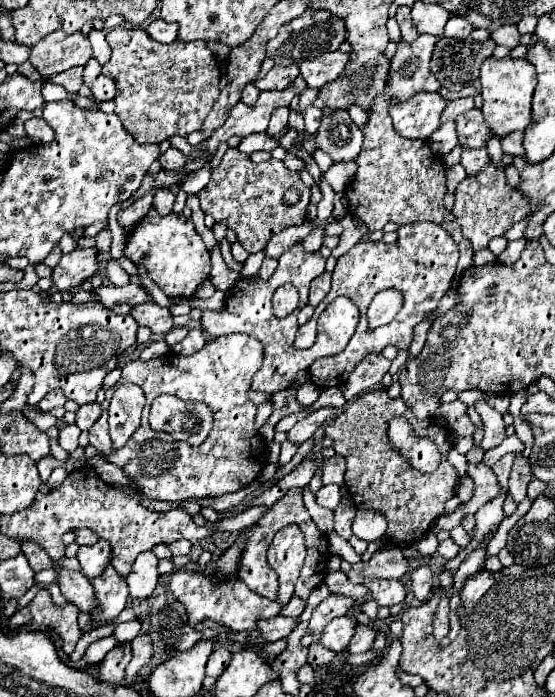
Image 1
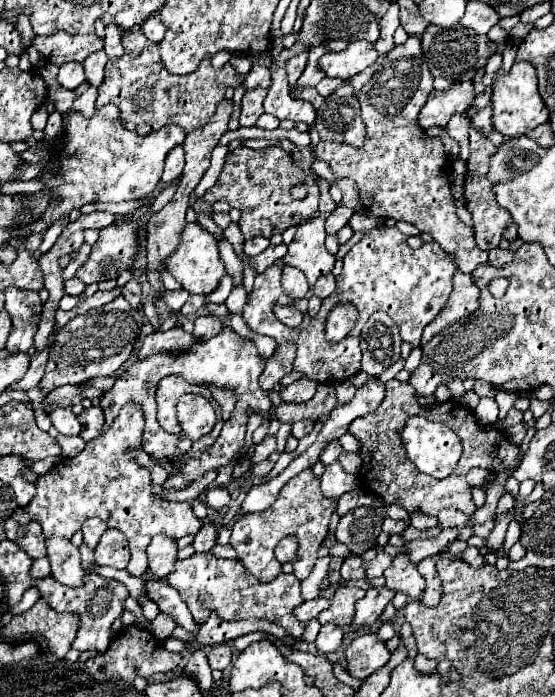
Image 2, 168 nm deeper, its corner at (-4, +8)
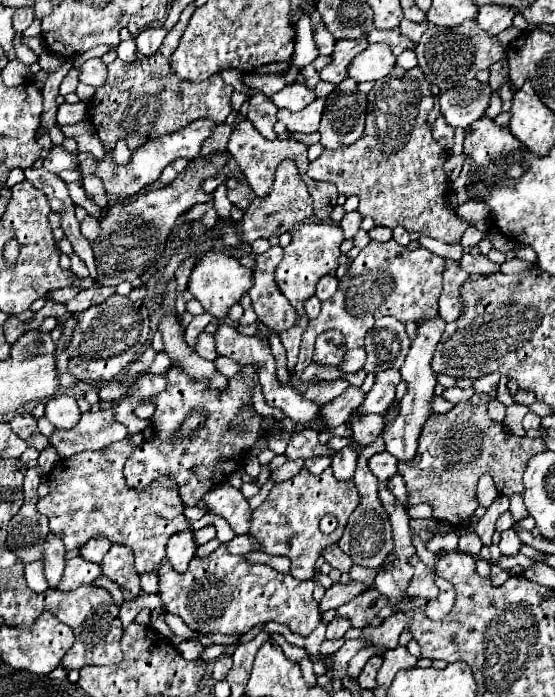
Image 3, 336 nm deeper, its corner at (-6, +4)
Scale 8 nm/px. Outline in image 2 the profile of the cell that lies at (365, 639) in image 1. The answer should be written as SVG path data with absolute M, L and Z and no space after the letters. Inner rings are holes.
M364 632L356 636L350 646L346 648L346 662L348 662L348 674L364 680L378 668L382 668L390 660L388 648L378 640L376 632Z

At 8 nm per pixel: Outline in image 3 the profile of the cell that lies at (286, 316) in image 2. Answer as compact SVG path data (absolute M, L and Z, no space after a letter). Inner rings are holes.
M274 246L264 254L256 256L258 268L254 270L254 286L250 292L252 308L258 314L258 320L266 324L274 334L292 328L298 320L296 310L290 306L284 294L280 294L280 288L276 286L274 280L274 270L280 264L280 258L282 258L280 246Z

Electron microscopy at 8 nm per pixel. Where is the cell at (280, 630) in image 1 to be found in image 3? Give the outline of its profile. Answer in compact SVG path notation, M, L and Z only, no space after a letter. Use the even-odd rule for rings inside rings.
M350 580L348 584L336 582L336 584L332 584L332 588L326 590L326 596L320 602L320 612L326 612L330 608L338 608L344 602L350 602L352 598L356 598L358 594L362 594L368 588L370 588L370 584L364 584L364 582L358 582L358 580Z

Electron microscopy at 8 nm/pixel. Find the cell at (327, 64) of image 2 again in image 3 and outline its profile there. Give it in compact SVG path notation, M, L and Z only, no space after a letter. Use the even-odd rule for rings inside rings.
M370 44L368 50L360 52L352 66L348 66L348 76L356 82L366 80L380 80L390 74L390 70L396 66L396 56L392 54L392 48L386 44Z

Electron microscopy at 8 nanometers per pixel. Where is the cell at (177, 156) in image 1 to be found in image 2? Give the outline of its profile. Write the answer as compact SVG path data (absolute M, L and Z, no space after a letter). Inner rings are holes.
M180 146L172 148L164 160L164 172L162 172L162 182L172 182L180 176L184 166L184 150Z

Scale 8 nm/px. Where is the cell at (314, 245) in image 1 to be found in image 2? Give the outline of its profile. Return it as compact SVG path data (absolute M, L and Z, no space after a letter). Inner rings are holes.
M338 206L328 218L326 218L326 234L336 234L342 226L348 224L350 216L352 216L352 208L346 208L346 206Z

